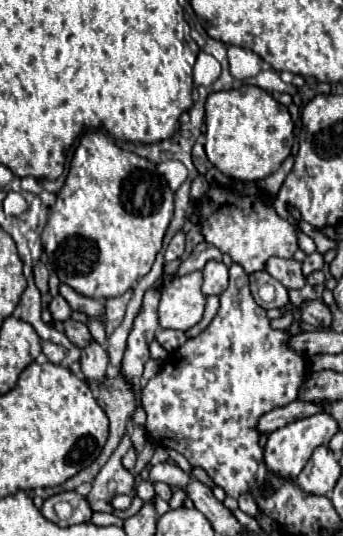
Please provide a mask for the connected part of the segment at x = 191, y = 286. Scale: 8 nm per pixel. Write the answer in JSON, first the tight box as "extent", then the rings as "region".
{"extent":[159,272,205,330],"region":[[[191,272],[187,276],[175,278],[163,292],[159,300],[159,324],[165,330],[189,330],[203,318],[205,296],[201,292],[203,274]]]}

